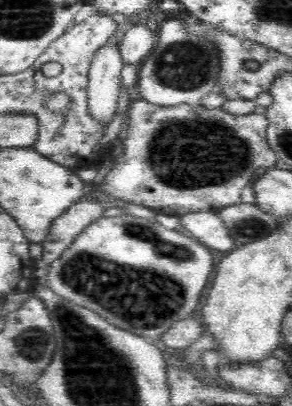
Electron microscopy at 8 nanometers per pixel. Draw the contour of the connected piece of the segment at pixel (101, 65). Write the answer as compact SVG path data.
M106 42L93 56L88 72L90 114L105 127L117 114L123 66L119 46Z

